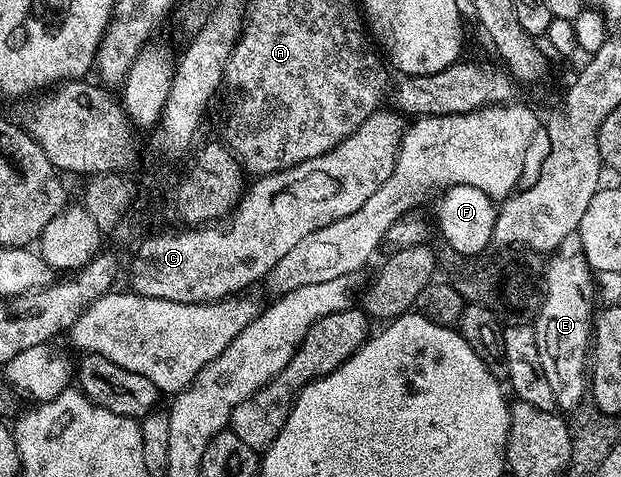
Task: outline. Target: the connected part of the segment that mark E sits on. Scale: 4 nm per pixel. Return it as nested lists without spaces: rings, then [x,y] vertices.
[[[577,236],[567,238],[549,255],[544,266],[546,300],[536,319],[538,347],[544,376],[548,376],[548,385],[552,387],[554,405],[562,412],[577,411],[582,397],[588,394],[588,355],[592,350],[592,327],[596,317],[593,277]]]

